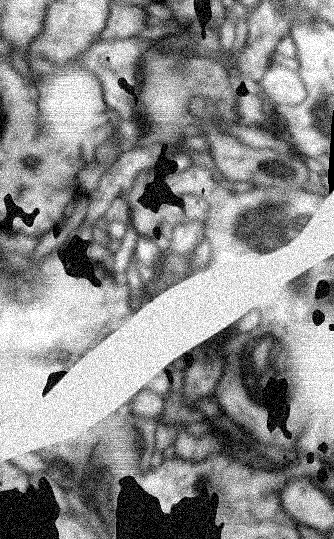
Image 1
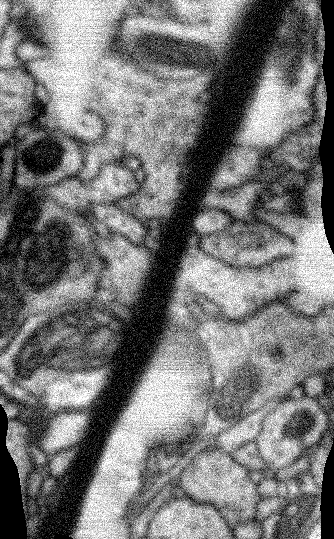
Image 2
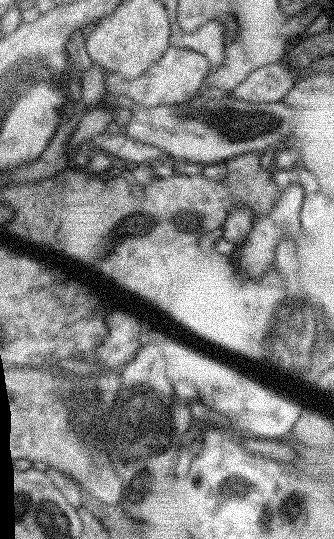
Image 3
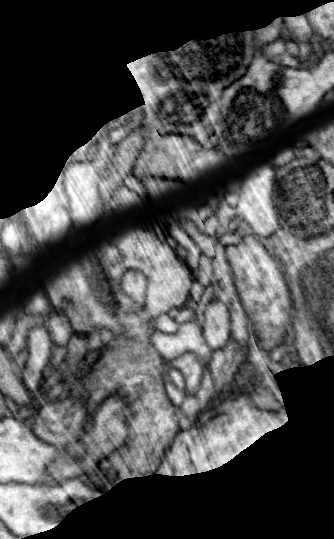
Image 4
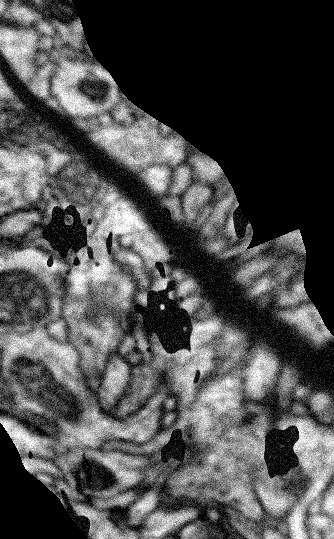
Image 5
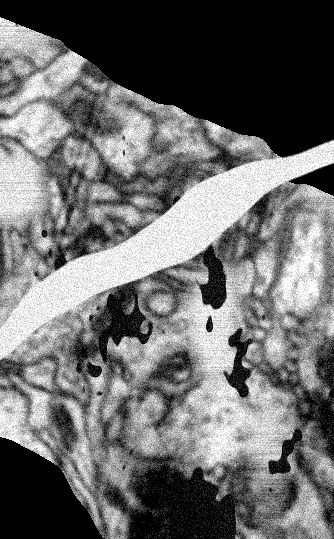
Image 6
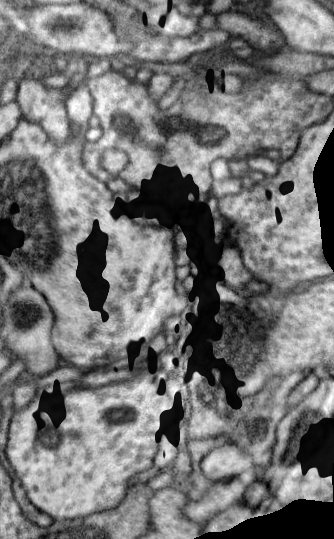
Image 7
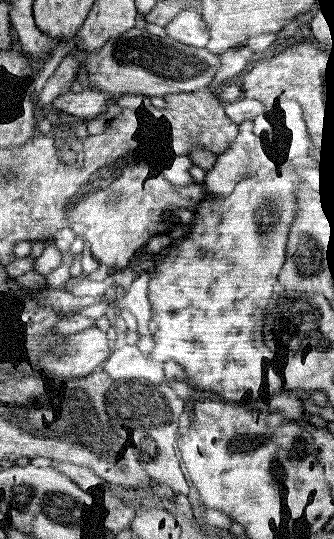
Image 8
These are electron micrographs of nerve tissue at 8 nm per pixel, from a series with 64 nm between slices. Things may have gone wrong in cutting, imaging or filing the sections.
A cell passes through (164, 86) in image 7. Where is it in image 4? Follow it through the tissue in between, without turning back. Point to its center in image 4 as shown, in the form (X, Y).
(61, 331)

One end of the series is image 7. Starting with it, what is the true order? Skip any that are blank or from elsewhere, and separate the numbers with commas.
7, 3, 8, 4, 6, 2, 5, 1

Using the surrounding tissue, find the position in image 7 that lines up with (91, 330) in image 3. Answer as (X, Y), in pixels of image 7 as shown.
(259, 256)

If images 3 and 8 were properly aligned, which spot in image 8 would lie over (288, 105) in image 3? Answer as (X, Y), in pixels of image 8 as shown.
(215, 48)

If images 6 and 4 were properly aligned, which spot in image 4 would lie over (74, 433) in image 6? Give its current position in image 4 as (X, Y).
(110, 185)

